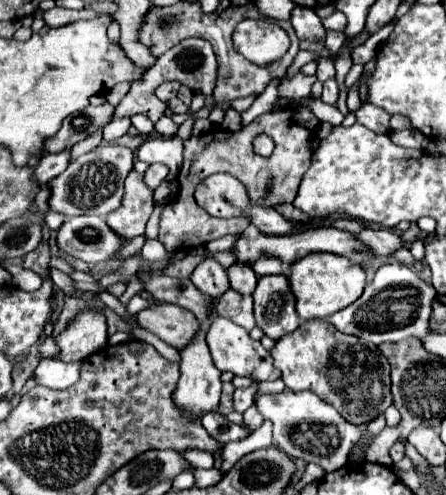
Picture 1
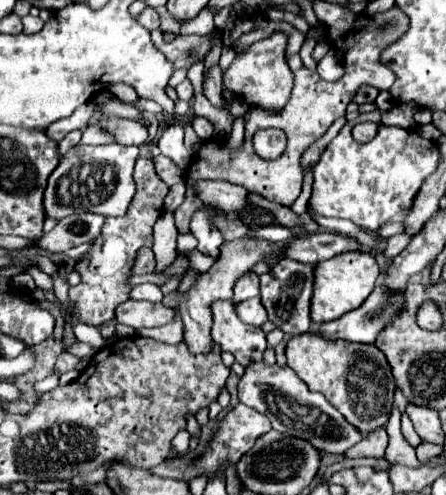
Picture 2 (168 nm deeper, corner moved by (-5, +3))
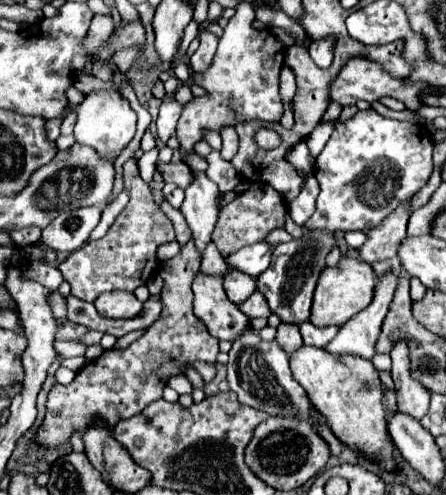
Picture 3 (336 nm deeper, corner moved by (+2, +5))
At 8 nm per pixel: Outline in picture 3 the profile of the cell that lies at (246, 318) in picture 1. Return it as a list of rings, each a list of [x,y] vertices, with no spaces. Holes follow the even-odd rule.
[[[256,290],[246,302],[242,302],[240,310],[248,316],[248,318],[268,318],[272,312],[264,300],[264,296]]]

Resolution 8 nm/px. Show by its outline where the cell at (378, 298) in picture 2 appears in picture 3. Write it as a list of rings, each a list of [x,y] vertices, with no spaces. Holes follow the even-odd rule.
[[[304,322],[300,324],[300,334],[304,338],[304,344],[310,344],[310,346],[318,346],[318,348],[324,348],[336,334],[338,334],[338,326],[326,326],[326,328],[320,328],[320,326],[314,326],[312,322]]]

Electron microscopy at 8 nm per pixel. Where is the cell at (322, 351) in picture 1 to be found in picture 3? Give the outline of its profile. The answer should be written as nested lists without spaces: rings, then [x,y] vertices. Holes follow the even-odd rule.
[[[300,346],[290,354],[290,370],[296,376],[296,382],[306,390],[308,398],[314,402],[316,410],[322,412],[334,436],[348,444],[354,452],[362,452],[386,470],[394,468],[394,444],[386,432],[384,406],[382,406],[382,382],[380,372],[366,358],[356,358],[344,354],[344,358],[334,358],[324,348]]]

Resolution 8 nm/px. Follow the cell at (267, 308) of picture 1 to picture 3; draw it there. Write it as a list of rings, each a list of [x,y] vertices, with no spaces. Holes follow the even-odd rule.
[[[306,230],[302,238],[294,238],[286,244],[276,246],[272,254],[272,264],[264,274],[258,276],[256,286],[260,294],[264,294],[270,310],[280,316],[286,324],[302,324],[310,316],[310,304],[312,304],[312,292],[318,282],[318,276],[322,268],[326,266],[324,258],[336,244],[336,238],[332,232],[320,232],[320,230]]]

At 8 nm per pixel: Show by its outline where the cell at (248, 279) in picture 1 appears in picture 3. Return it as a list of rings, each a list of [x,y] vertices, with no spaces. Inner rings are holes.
[[[232,270],[224,278],[224,290],[234,304],[242,304],[256,290],[256,280],[248,278],[248,274],[240,274],[238,270]]]

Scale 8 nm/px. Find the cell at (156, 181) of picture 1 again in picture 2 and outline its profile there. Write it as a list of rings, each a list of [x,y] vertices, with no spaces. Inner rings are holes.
[[[171,124],[163,136],[157,142],[159,150],[163,156],[169,156],[181,170],[187,170],[191,164],[191,152],[183,146],[183,126],[181,124]]]

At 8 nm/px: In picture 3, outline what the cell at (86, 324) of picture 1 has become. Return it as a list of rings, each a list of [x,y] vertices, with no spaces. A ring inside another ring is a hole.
[[[128,160],[122,166],[122,178],[124,178],[124,190],[128,192],[130,200],[126,208],[116,216],[106,236],[96,242],[84,244],[80,250],[72,252],[58,266],[62,276],[70,282],[72,294],[86,302],[94,302],[106,290],[132,290],[134,292],[138,286],[144,284],[146,266],[148,266],[148,278],[158,270],[158,260],[156,260],[158,246],[174,240],[172,222],[154,204],[150,186],[140,178],[138,160]]]

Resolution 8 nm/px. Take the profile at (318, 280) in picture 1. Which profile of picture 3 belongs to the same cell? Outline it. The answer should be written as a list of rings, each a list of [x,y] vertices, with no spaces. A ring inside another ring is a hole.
[[[342,256],[338,266],[334,268],[324,268],[316,290],[314,290],[314,302],[312,302],[312,314],[310,314],[310,322],[314,326],[342,326],[346,324],[354,314],[358,314],[360,310],[364,310],[370,300],[372,300],[372,290],[376,284],[376,274],[370,268],[370,264],[360,262],[358,258],[350,258],[350,256]]]

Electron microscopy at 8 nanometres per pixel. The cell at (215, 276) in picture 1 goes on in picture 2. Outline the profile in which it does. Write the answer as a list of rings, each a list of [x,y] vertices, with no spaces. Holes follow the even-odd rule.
[[[205,204],[203,208],[199,208],[195,212],[195,216],[191,218],[191,234],[199,240],[197,250],[203,250],[211,256],[219,256],[219,246],[223,244],[223,236],[219,232],[219,228],[213,224],[213,218],[219,216],[219,210]]]

